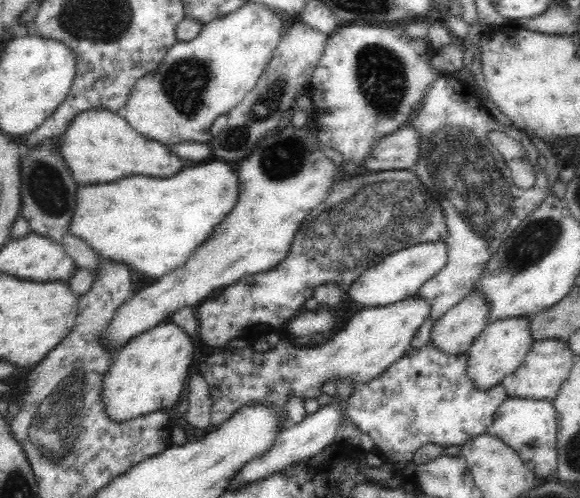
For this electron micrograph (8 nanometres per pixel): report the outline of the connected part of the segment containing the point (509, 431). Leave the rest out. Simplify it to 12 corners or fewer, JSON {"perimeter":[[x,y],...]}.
{"perimeter":[[508,397],[488,434],[538,478],[555,474],[551,400]]}

